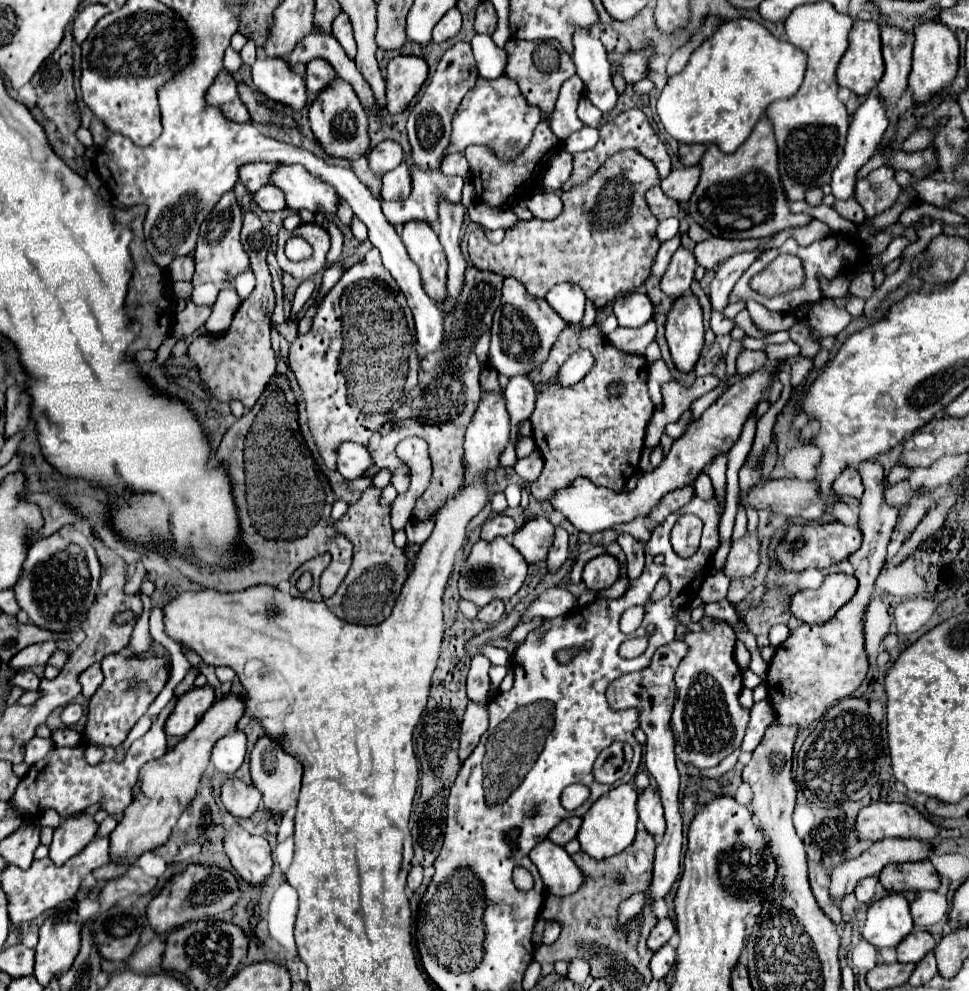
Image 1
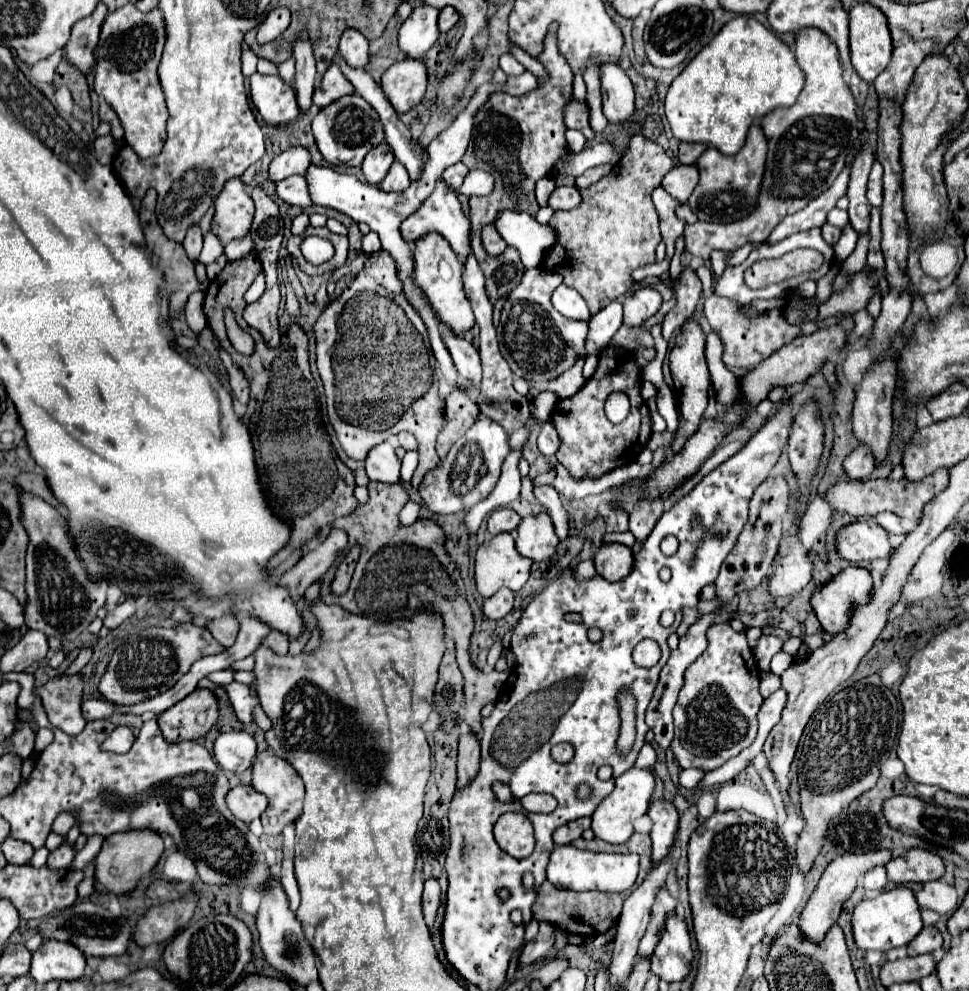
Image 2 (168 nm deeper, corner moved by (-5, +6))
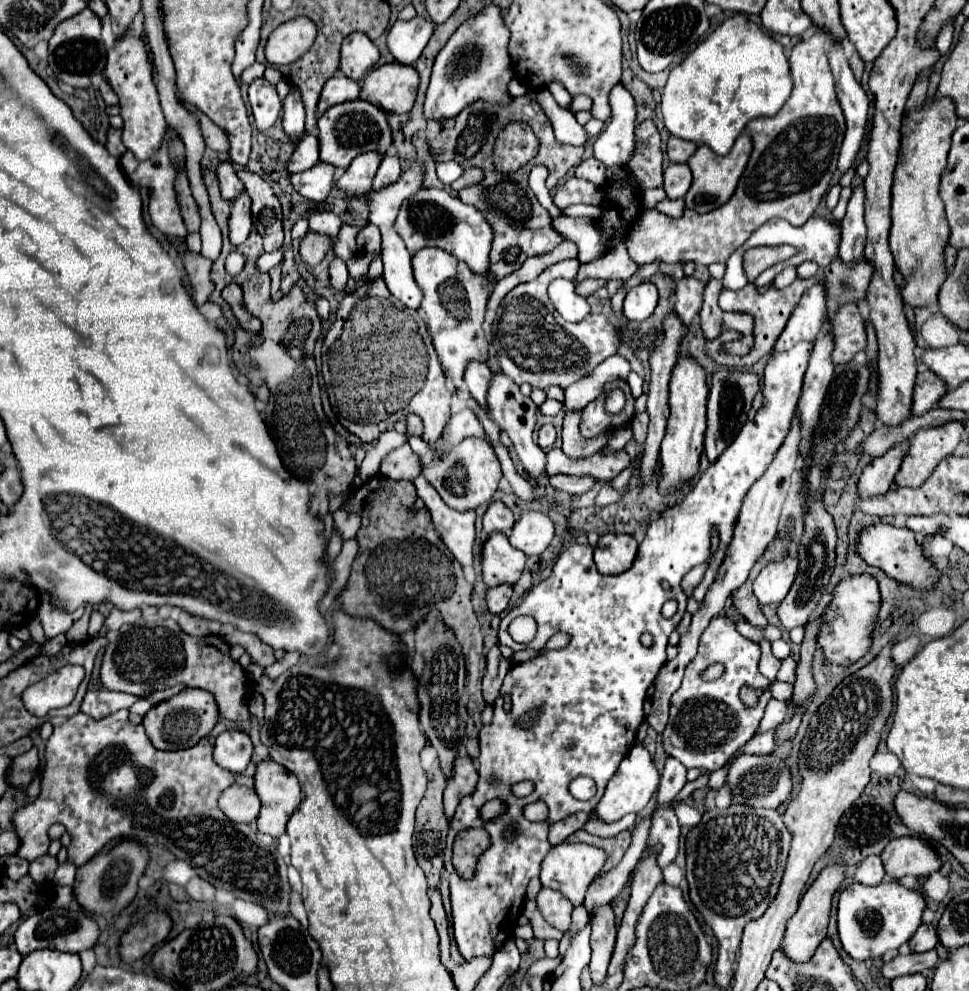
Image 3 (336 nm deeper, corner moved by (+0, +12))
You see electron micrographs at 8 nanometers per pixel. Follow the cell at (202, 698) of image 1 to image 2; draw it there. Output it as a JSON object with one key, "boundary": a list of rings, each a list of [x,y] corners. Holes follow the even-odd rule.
{"boundary":[[[197,688],[187,698],[159,716],[159,726],[169,742],[197,740],[217,722],[217,696],[209,688]]]}

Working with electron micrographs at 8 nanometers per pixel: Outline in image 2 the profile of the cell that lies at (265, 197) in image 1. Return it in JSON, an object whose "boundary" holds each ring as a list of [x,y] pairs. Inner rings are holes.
{"boundary":[[[291,176],[291,178],[285,178],[281,182],[275,182],[275,188],[277,188],[279,198],[285,204],[301,206],[301,208],[311,206],[311,200],[309,200],[309,194],[307,194],[307,184],[305,184],[303,176]]]}

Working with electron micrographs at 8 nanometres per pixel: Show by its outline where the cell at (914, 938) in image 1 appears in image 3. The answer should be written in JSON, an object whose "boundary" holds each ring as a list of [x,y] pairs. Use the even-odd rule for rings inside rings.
{"boundary":[[[922,924],[916,934],[910,938],[910,950],[912,952],[928,952],[932,948],[936,948],[938,944],[938,936],[936,936],[936,928],[932,924]]]}

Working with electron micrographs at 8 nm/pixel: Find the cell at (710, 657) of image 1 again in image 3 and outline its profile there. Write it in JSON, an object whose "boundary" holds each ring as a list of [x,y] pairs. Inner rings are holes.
{"boundary":[[[716,616],[710,620],[706,632],[700,636],[698,654],[686,666],[682,686],[672,696],[670,720],[666,730],[662,732],[662,742],[668,756],[676,754],[676,758],[686,768],[706,768],[714,772],[744,742],[748,742],[754,736],[764,716],[764,708],[772,698],[770,680],[766,680],[766,676],[760,674],[758,660],[760,660],[760,646],[738,634],[736,622],[732,618]],[[714,662],[722,662],[726,666],[726,672],[718,680],[704,682],[700,678],[700,672]],[[742,684],[748,684],[752,688],[764,688],[764,694],[760,696],[760,702],[754,710],[748,710],[740,702],[738,692]]]}

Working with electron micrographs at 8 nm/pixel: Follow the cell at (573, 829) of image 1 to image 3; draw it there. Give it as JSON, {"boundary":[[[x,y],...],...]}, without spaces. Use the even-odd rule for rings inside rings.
{"boundary":[[[578,812],[578,814],[574,814],[574,816],[570,816],[570,818],[562,820],[562,822],[554,822],[554,824],[550,826],[550,834],[548,834],[550,844],[552,844],[552,846],[562,844],[570,834],[574,834],[576,830],[580,830],[580,828],[586,824],[586,820],[588,820],[588,814]]]}

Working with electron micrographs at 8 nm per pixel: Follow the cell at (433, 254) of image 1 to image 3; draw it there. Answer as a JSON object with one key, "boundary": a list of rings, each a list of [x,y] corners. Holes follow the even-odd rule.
{"boundary":[[[424,248],[418,256],[412,258],[416,284],[422,288],[424,300],[422,310],[428,316],[428,330],[438,352],[440,364],[448,380],[454,384],[454,390],[462,388],[464,370],[468,362],[486,362],[488,360],[488,342],[484,338],[484,314],[486,302],[490,296],[490,280],[478,276],[466,268],[460,260],[454,260],[448,252],[438,252],[434,248]]]}

